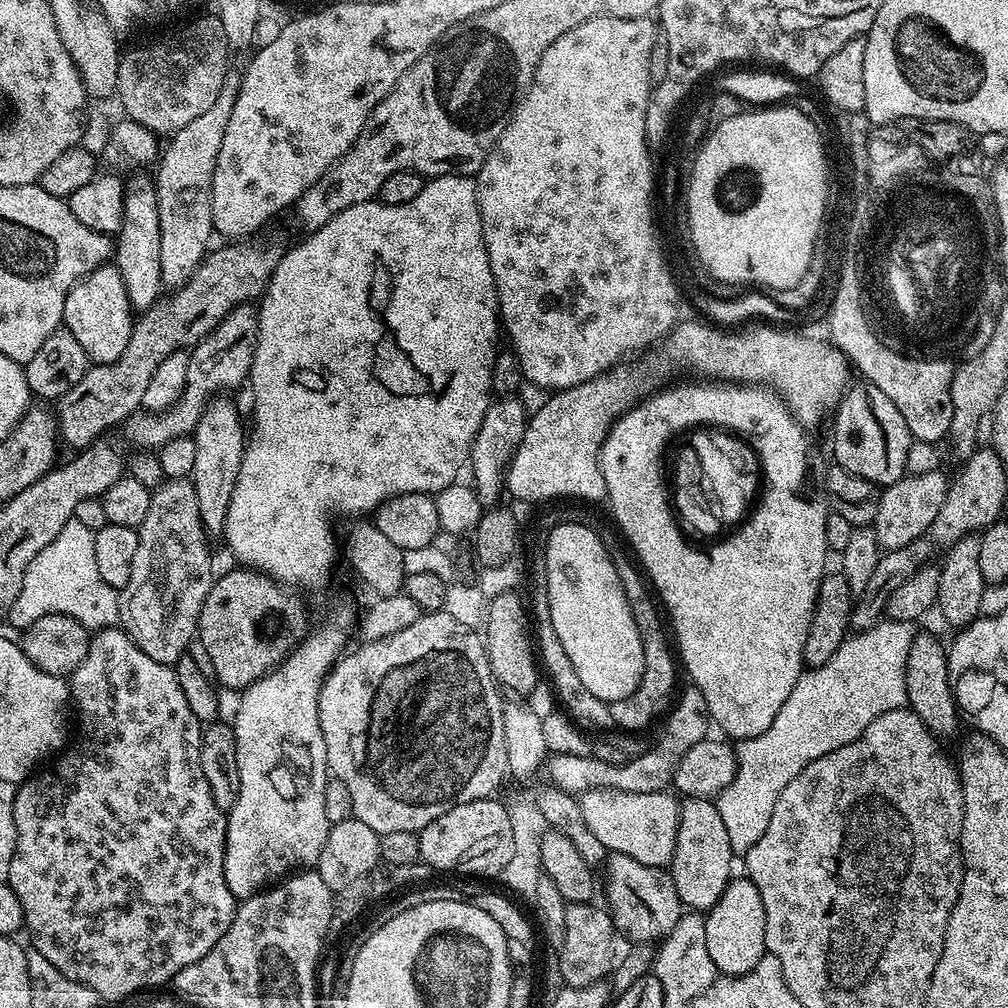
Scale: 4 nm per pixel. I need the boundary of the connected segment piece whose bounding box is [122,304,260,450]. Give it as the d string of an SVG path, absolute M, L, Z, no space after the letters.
M252 304L238 306L216 328L202 338L189 355L189 372L186 374L187 385L182 390L181 398L176 404L164 411L150 412L141 410L129 416L122 425L124 436L136 450L159 450L172 439L191 437L198 422L213 398L228 394L231 388L247 381L252 375L254 350L256 349L256 331L260 328L260 317Z

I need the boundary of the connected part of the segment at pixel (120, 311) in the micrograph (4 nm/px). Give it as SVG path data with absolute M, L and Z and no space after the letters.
M115 263L103 264L79 280L66 298L63 327L74 334L92 364L118 362L118 358L122 358L122 350L126 350L126 342L130 342L133 323L134 309L126 296L126 285L122 283L122 274L118 274Z

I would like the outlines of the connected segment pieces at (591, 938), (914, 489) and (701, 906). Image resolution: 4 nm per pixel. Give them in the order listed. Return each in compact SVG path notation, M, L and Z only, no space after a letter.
M596 902L586 904L570 904L566 910L566 934L560 945L560 976L569 988L590 986L594 982L604 980L618 963L616 952L618 933L612 916L607 907L596 905Z
M943 471L931 472L930 474L914 474L913 476L906 474L898 482L887 485L881 491L878 514L874 521L876 537L881 549L898 550L898 546L907 546L909 542L917 540L928 529L930 522L934 522L935 516L938 515L938 510L942 510L942 502L948 493L950 480L949 477L946 478L944 475Z
M702 796L687 797L680 806L678 838L670 865L672 881L678 890L681 905L697 913L707 913L714 902L722 898L722 890L726 890L728 881L733 879L732 859L734 853L730 838L715 803Z

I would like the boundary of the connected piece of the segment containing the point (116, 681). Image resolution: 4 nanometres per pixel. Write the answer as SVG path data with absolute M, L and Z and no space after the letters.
M123 627L102 628L92 636L86 658L82 658L82 662L72 671L70 700L75 711L76 708L80 711L80 737L71 741L72 748L70 744L63 749L59 757L61 760L49 772L37 771L17 787L14 798L16 849L6 882L14 890L14 894L18 894L18 902L22 902L24 928L32 939L31 947L36 948L38 954L42 954L42 958L50 962L50 966L58 966L58 970L62 970L66 978L82 982L82 986L90 986L90 990L94 990L101 1001L124 1000L143 988L156 988L167 980L168 983L175 981L183 968L198 962L202 954L210 954L214 942L218 942L218 938L226 934L238 907L236 895L232 893L230 886L226 886L224 873L228 817L214 802L214 794L210 794L206 774L202 774L202 723L186 702L175 667L154 662L150 654L146 654L129 638Z

